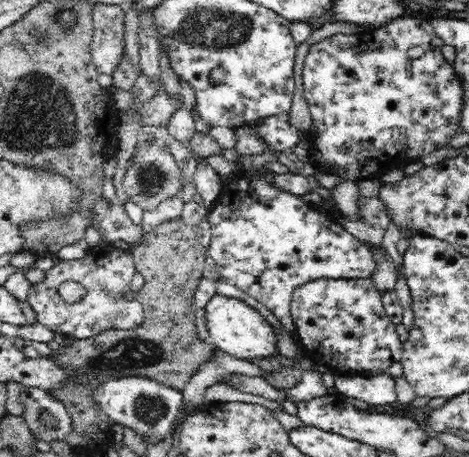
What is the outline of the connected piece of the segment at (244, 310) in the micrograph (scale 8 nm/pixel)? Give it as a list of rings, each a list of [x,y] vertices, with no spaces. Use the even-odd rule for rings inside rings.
[[[216,293],[204,309],[210,334],[209,340],[217,348],[240,360],[263,359],[263,357],[277,355],[277,338],[274,329],[255,308],[245,304],[239,298]]]

